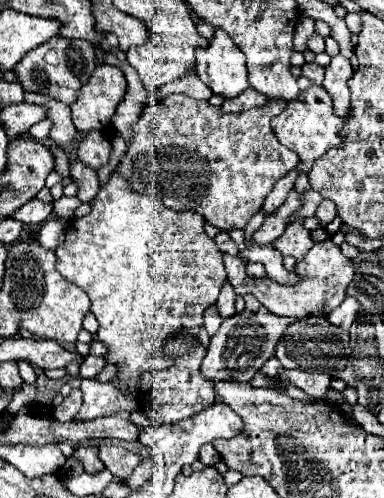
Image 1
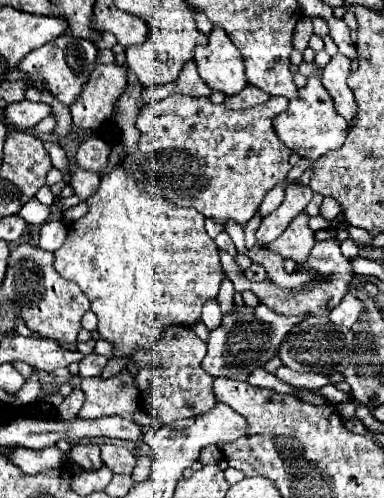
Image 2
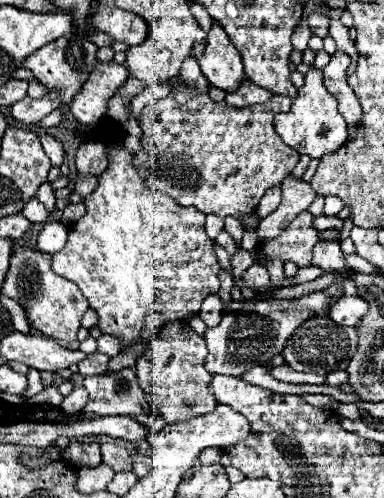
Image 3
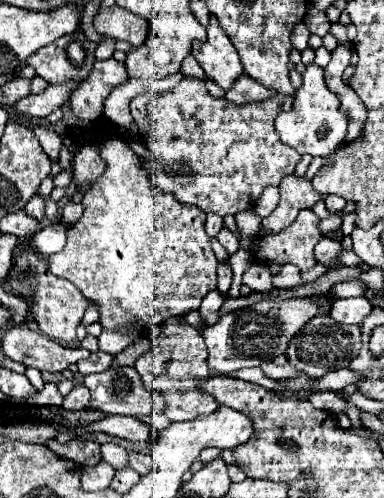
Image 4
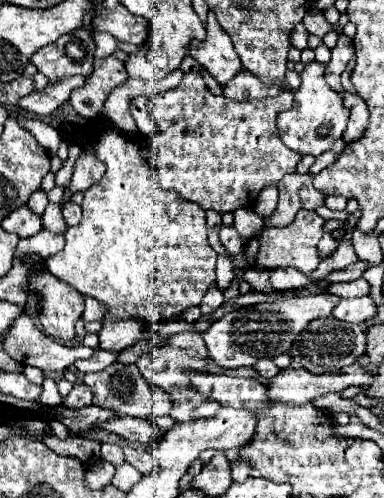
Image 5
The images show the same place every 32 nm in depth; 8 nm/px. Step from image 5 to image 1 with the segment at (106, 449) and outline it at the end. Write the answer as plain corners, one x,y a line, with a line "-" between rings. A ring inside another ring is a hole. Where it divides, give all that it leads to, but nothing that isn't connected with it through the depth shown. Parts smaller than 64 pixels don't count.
108,444
100,446
100,460
114,476
124,480
134,472
134,468
140,462
140,458
134,452
120,446
108,446

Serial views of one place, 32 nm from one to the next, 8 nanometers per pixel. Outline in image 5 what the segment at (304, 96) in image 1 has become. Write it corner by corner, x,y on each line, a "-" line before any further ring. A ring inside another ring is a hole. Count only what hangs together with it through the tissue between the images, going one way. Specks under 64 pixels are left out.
312,60
304,66
302,74
302,86
294,92
294,106
292,110
286,110
278,116
278,130
282,136
282,142
292,148
294,152
306,156
318,156
324,150
332,146
336,138
342,136
348,120
348,108
344,108
344,96
340,92
328,88
324,80
324,64

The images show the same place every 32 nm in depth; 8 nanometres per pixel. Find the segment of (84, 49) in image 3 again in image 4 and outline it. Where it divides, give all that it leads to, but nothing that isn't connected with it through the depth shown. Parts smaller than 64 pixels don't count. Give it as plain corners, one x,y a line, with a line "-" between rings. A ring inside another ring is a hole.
76,30
72,36
68,34
40,48
28,58
28,64
50,84
58,84
68,78
84,80
92,72
94,50
96,42
88,40
82,30

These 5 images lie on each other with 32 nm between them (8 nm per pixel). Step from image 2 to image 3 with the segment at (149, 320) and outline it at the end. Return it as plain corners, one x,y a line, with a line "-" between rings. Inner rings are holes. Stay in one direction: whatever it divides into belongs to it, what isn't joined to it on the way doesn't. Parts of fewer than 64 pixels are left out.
110,142
106,146
106,156
108,156
108,168
104,170
104,174
98,178
98,186
92,194
88,194
84,198
84,206
86,206
86,214
74,222
70,228
68,228
68,242
66,246
52,254
52,270
56,274
60,274
62,278
74,282
82,294
88,298
90,306
98,312
98,326
102,332
106,334
116,334
120,338
126,340
126,346
134,344
134,342
140,342
140,340
150,340
158,328
162,328
168,320
186,320
188,316
196,314
200,310
200,304
202,300
212,294
212,292
218,292
218,270
220,270
220,264
216,260
216,254
214,254
214,242
206,236
204,232
204,220
206,220
206,214
196,210
194,206
180,206
176,204
170,196
164,196
160,192
152,192
146,184
146,180
138,174
138,170
134,168
134,154
126,150
126,146
122,142

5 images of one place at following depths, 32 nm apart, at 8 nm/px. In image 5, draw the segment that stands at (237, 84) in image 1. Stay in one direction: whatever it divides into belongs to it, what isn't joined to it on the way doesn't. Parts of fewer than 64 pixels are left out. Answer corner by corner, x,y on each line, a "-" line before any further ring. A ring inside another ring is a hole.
210,10
206,18
206,38
190,44
188,54
202,64
222,86
242,68
236,48
232,48
230,36
220,28
216,14

